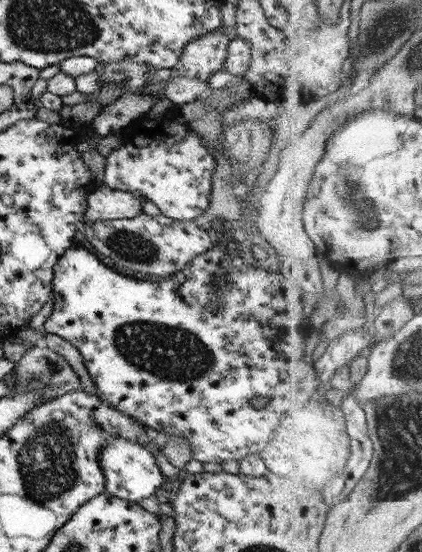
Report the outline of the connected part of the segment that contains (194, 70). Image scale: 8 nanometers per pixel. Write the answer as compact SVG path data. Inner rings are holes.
M219 29L192 38L182 47L172 75L207 81L212 73L223 69L228 44Z

